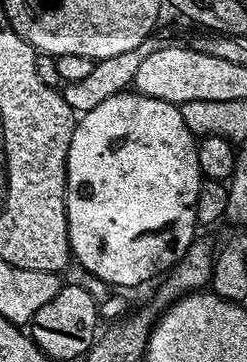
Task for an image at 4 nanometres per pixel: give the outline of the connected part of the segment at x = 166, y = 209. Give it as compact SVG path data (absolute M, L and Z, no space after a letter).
M122 92L113 95L92 111L84 113L75 123L73 140L69 144L67 157L67 227L69 228L69 244L76 263L80 262L89 273L103 282L112 282L115 286L139 286L150 278L158 279L164 272L186 254L191 243L196 241L195 226L197 219L197 192L201 185L199 172L199 147L196 135L185 124L183 111L172 102L150 98L138 92Z

